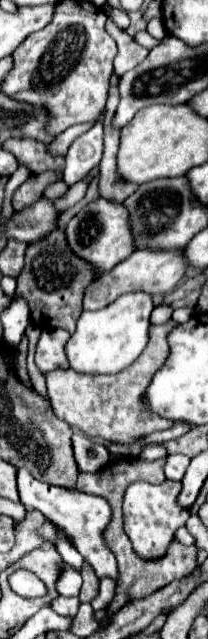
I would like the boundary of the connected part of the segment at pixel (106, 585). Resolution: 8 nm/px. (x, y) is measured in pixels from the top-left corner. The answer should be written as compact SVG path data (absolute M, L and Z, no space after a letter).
M102 578L102 580L100 580L100 592L98 592L98 596L92 600L92 608L94 608L94 610L106 608L106 606L110 604L110 600L114 600L114 592L116 592L114 580Z

